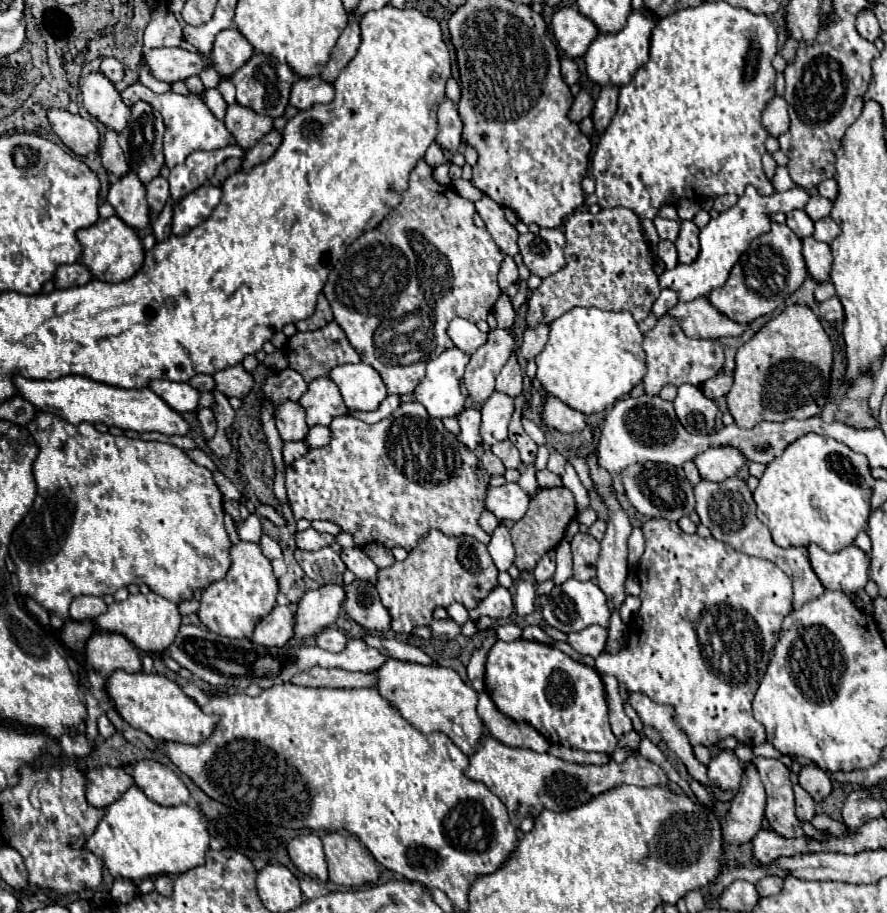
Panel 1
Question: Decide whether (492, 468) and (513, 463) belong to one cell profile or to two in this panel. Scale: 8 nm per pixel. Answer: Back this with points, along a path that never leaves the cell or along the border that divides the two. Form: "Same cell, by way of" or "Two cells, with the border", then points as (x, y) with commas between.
Two cells, with the border (491, 448), (491, 451), (493, 451), (493, 453), (497, 455), (499, 459), (501, 459), (503, 465), (506, 467), (506, 470)

